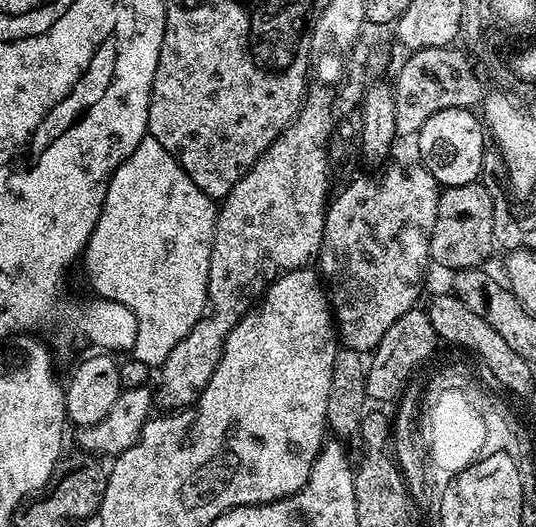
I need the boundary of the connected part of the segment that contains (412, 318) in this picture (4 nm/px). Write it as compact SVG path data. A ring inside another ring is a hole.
M415 306L412 310L408 310L408 314L400 314L400 318L396 318L396 322L388 326L388 334L380 338L365 365L367 397L371 401L397 401L404 391L404 385L407 383L405 380L413 374L417 364L424 363L433 354L434 344L436 345L436 337L425 310Z

